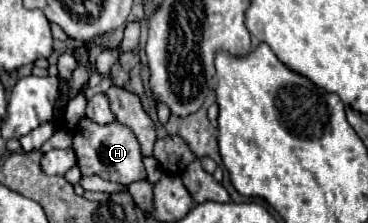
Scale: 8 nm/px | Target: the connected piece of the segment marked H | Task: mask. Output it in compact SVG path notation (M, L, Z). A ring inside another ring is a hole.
M83 117L73 135L73 149L77 153L77 165L81 169L81 175L97 175L101 179L119 181L123 185L131 185L133 181L147 177L139 151L139 141L129 127L117 121L109 125L97 125L91 119Z

